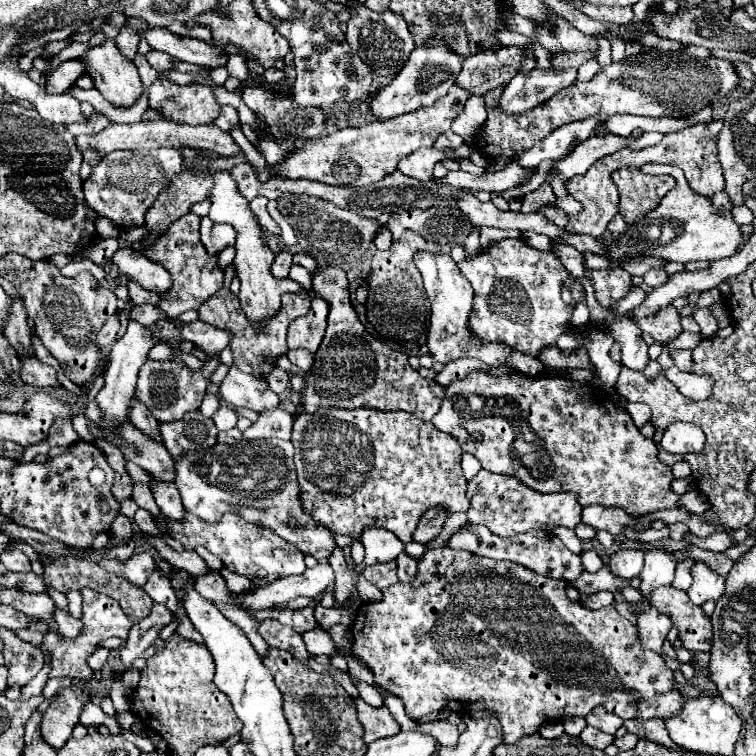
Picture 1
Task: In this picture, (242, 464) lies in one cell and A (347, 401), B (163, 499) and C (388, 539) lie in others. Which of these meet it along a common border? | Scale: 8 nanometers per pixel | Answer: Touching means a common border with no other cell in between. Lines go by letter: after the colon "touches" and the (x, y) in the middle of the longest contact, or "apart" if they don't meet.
A: apart
B: touches (180, 498)
C: apart

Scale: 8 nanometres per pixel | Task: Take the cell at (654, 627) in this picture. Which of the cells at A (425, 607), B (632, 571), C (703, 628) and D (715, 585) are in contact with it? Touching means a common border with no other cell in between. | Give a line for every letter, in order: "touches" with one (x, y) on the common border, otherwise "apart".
A: touches (642, 644)
B: apart
C: touches (663, 611)
D: apart

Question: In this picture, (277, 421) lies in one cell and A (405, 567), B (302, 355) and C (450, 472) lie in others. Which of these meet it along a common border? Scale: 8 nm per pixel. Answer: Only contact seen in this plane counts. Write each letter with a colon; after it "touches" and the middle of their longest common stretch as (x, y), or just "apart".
A: apart
B: apart
C: touches (292, 430)

